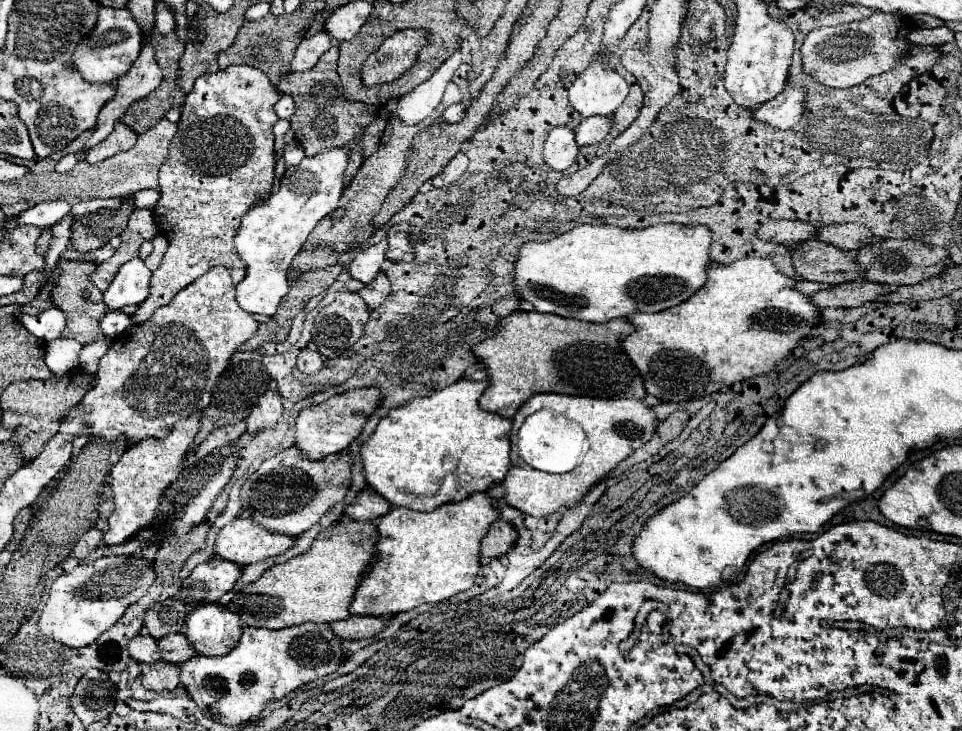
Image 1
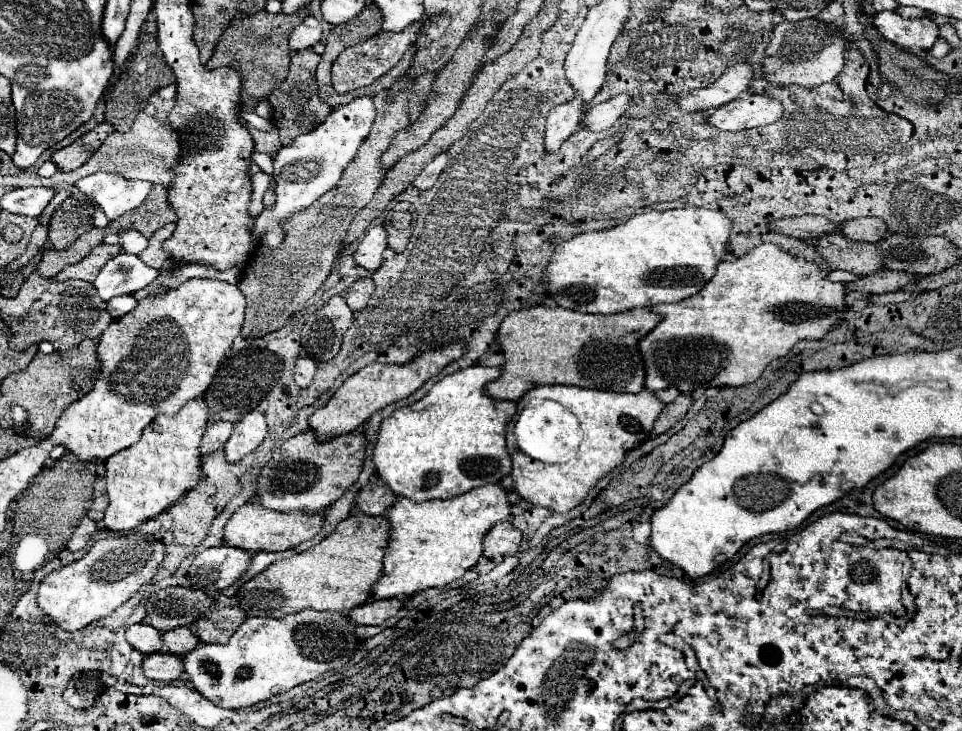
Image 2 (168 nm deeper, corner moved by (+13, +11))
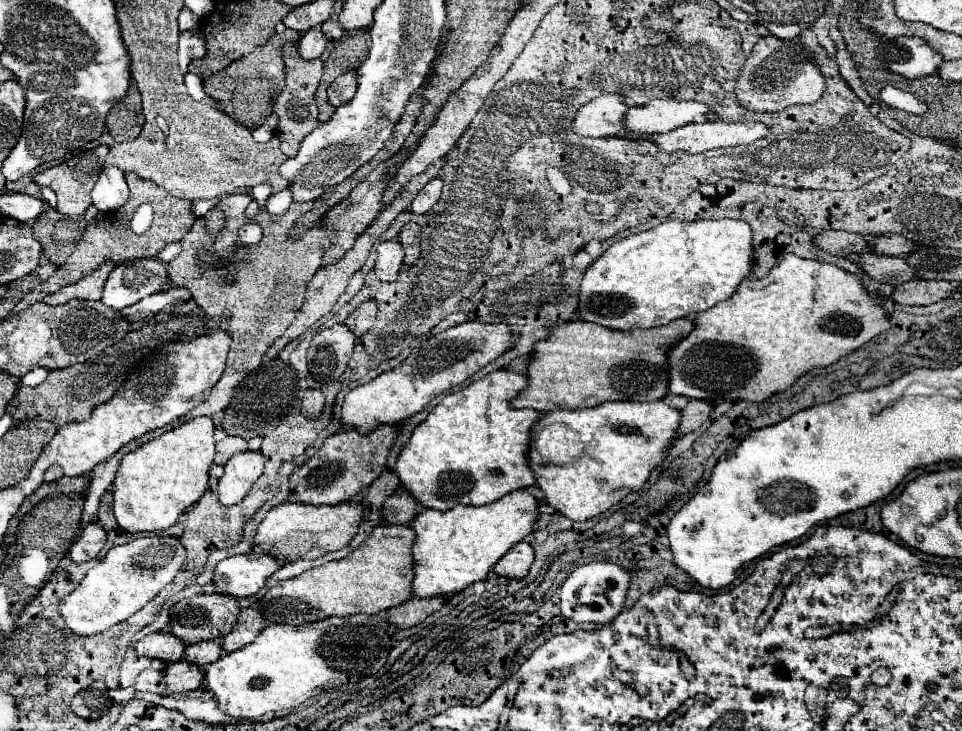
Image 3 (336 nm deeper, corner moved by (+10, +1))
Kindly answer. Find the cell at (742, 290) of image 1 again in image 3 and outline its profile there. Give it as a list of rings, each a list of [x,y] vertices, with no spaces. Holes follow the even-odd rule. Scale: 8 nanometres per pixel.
[[[794,254],[770,268],[766,278],[746,278],[730,300],[716,304],[706,312],[692,316],[694,330],[668,352],[670,382],[668,392],[686,398],[700,398],[718,404],[722,400],[762,402],[774,392],[782,392],[796,382],[798,376],[816,366],[830,366],[840,356],[850,354],[888,330],[888,314],[862,288],[860,276],[848,274],[832,264],[802,260]]]

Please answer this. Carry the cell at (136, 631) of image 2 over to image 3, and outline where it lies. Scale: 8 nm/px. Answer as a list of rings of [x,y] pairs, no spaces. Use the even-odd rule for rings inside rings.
[[[154,632],[144,638],[140,638],[134,644],[134,650],[138,656],[156,658],[162,662],[176,662],[182,660],[186,644],[178,638],[174,638],[170,632]]]

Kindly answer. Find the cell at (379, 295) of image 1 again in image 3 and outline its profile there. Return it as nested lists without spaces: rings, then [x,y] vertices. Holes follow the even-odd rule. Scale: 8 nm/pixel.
[[[376,300],[362,302],[346,320],[346,326],[352,330],[354,336],[362,336],[366,330],[372,328],[376,316]]]

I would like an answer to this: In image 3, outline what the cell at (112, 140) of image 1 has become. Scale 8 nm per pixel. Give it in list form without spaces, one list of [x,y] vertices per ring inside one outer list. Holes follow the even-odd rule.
[[[100,144],[100,146],[96,146],[94,150],[86,150],[86,152],[78,154],[78,156],[74,156],[74,158],[70,158],[70,160],[58,164],[58,166],[52,166],[52,168],[48,168],[48,170],[44,170],[44,172],[38,172],[38,174],[34,176],[34,182],[40,184],[40,186],[50,186],[50,188],[56,192],[56,196],[58,196],[58,206],[56,206],[56,210],[58,210],[58,212],[70,214],[70,216],[74,216],[74,214],[76,214],[76,216],[82,216],[84,210],[92,204],[92,200],[90,200],[90,190],[92,190],[94,182],[98,180],[98,174],[100,174],[100,170],[102,170],[102,164],[104,164],[106,156],[108,156],[108,146]]]

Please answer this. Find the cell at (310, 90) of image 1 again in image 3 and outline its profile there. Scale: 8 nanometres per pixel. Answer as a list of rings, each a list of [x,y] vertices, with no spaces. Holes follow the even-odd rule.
[[[288,44],[284,48],[284,60],[286,60],[286,86],[280,92],[280,96],[274,102],[274,112],[278,114],[278,138],[280,138],[280,150],[286,156],[296,156],[300,142],[304,136],[308,136],[314,128],[318,128],[318,108],[314,102],[314,92],[318,88],[318,82],[322,78],[322,60],[304,60],[294,44]]]

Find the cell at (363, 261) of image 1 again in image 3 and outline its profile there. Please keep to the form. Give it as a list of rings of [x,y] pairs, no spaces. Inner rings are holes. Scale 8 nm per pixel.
[[[386,240],[376,246],[376,264],[374,264],[374,274],[382,282],[396,280],[400,272],[400,264],[404,258],[404,248],[396,240]]]

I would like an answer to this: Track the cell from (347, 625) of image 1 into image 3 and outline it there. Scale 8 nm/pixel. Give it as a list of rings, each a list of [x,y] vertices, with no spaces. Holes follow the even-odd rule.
[[[410,598],[402,606],[394,606],[388,610],[388,620],[396,628],[410,628],[422,622],[428,614],[440,610],[444,598]]]

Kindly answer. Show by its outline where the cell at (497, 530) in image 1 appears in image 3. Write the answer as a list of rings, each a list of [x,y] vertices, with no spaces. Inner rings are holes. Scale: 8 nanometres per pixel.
[[[522,540],[514,548],[510,548],[510,552],[502,556],[502,560],[498,560],[498,564],[494,566],[494,572],[506,578],[524,578],[532,562],[534,562],[534,550],[528,542]]]

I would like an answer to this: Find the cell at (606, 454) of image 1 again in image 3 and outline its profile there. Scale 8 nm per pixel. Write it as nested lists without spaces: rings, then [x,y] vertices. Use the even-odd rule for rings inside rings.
[[[662,400],[604,402],[588,410],[552,410],[542,416],[546,416],[546,424],[562,422],[570,426],[582,440],[582,456],[574,464],[550,466],[530,460],[530,470],[544,494],[544,502],[574,522],[594,518],[618,504],[626,494],[640,490],[650,470],[662,462],[680,422],[680,412]]]

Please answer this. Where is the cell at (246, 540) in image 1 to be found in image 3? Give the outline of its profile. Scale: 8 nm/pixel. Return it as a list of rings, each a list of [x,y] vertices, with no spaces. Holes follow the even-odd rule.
[[[360,500],[344,502],[338,506],[308,506],[298,502],[284,502],[272,508],[258,524],[254,534],[254,548],[274,556],[280,564],[296,560],[314,560],[326,552],[344,548],[356,534],[356,526],[364,514]]]

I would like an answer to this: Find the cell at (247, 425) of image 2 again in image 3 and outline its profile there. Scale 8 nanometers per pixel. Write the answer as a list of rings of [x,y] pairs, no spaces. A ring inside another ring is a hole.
[[[260,450],[238,452],[224,466],[224,476],[218,482],[220,504],[238,504],[250,490],[250,486],[264,472],[264,454]]]

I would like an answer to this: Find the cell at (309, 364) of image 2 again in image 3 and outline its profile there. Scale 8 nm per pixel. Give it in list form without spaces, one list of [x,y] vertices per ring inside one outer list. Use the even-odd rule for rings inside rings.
[[[308,388],[302,398],[302,414],[304,416],[316,416],[324,408],[324,396],[318,388]]]

